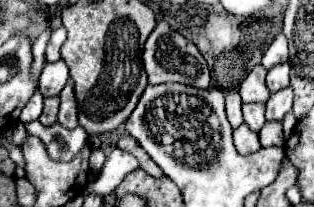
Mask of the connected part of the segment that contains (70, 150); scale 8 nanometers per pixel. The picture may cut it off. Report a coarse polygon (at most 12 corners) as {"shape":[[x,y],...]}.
{"shape":[[26,124],[40,138],[52,160],[70,162],[88,140],[78,126]]}

